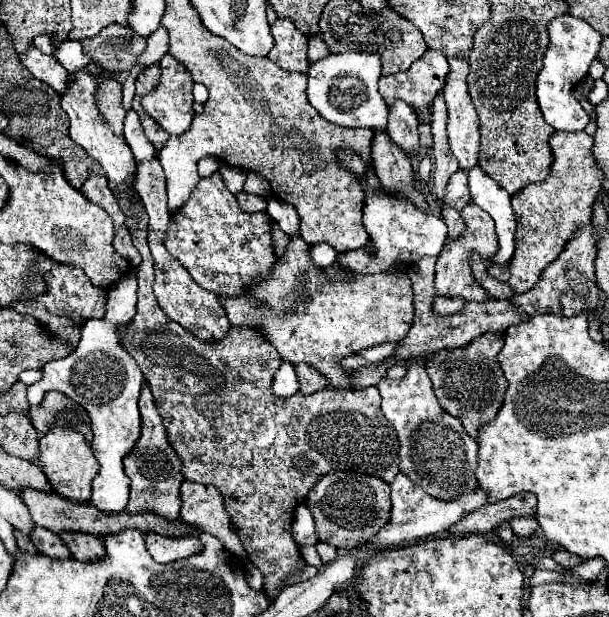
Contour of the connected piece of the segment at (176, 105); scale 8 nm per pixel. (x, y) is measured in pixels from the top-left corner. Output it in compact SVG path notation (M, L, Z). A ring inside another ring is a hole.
M165 55L165 57L159 61L159 65L161 65L159 85L157 85L151 93L147 93L147 95L143 97L141 105L143 105L143 109L145 109L171 137L183 135L183 133L189 131L191 119L193 119L193 115L195 115L195 111L193 111L193 95L191 95L193 79L191 79L189 71L187 71L181 63L177 63L171 55Z

